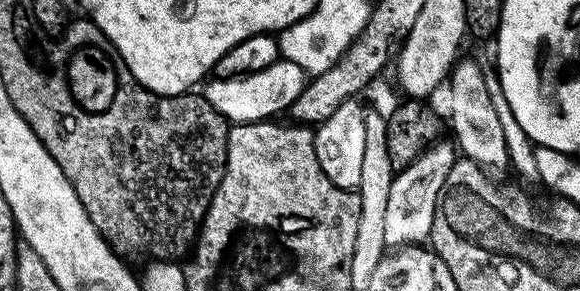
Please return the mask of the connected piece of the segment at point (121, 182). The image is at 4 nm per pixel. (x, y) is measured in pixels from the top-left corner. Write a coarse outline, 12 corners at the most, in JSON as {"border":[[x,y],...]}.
{"border":[[126,66],[104,108],[50,94],[108,188],[119,255],[178,260],[226,171],[231,123]]}

